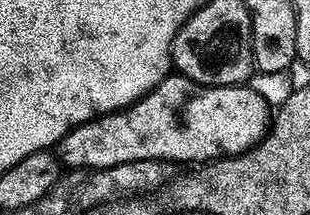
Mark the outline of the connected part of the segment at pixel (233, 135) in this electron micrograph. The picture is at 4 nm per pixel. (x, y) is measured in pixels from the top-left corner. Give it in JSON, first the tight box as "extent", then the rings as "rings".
{"extent":[57,75,269,170],"rings":[[[169,75],[157,87],[153,87],[133,105],[127,106],[126,109],[119,109],[115,113],[104,113],[97,116],[91,121],[86,121],[83,125],[71,129],[59,141],[57,146],[57,156],[68,170],[73,169],[108,169],[114,165],[121,163],[133,163],[134,161],[162,161],[170,163],[170,161],[195,161],[191,163],[206,163],[208,161],[218,161],[221,157],[233,157],[245,153],[248,149],[254,148],[256,144],[267,134],[269,126],[269,107],[265,103],[265,99],[261,99],[261,95],[257,95],[257,91],[253,91],[246,84],[241,85],[212,85],[204,87],[195,81],[190,81],[182,75]]]}

